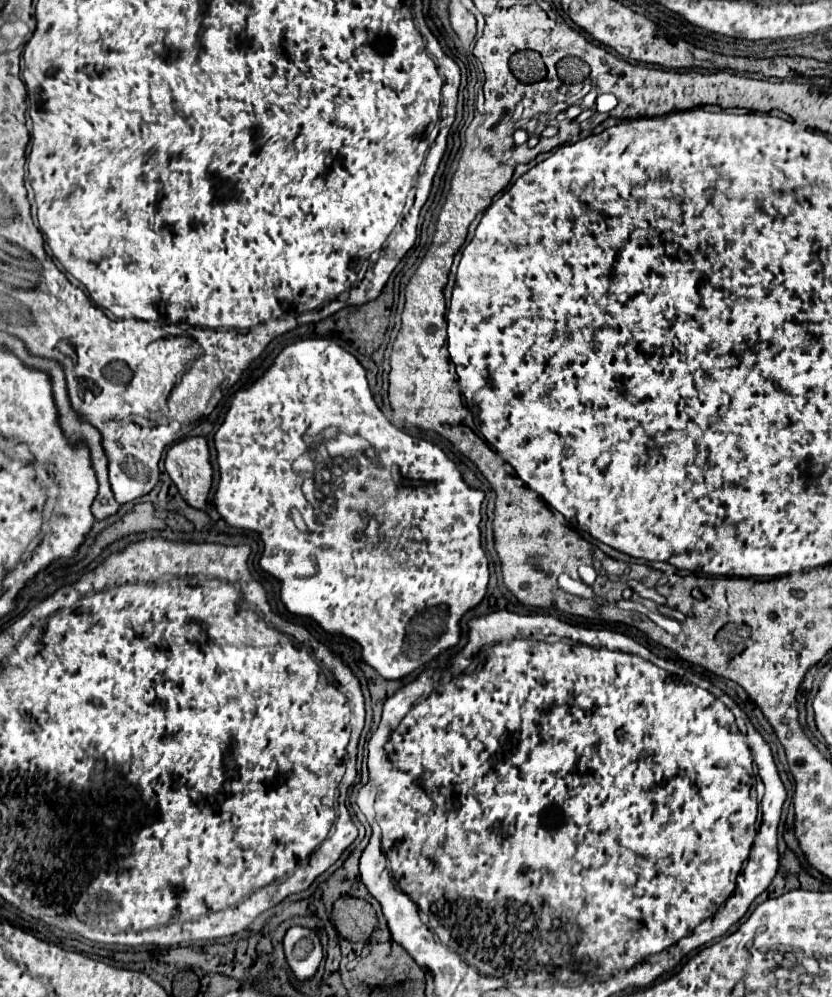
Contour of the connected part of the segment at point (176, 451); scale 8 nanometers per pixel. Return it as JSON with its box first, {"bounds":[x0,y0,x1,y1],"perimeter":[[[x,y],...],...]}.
{"bounds":[165,437,213,509],"perimeter":[[[187,437],[173,443],[165,457],[165,471],[187,505],[205,509],[213,475],[205,437]]]}

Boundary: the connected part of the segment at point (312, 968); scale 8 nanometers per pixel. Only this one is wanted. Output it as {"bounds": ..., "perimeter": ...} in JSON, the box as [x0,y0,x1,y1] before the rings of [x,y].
{"bounds":[283,927,321,979],"perimeter":[[[289,927],[283,937],[285,957],[297,979],[309,979],[315,975],[321,959],[321,939],[319,935],[309,927]]]}

